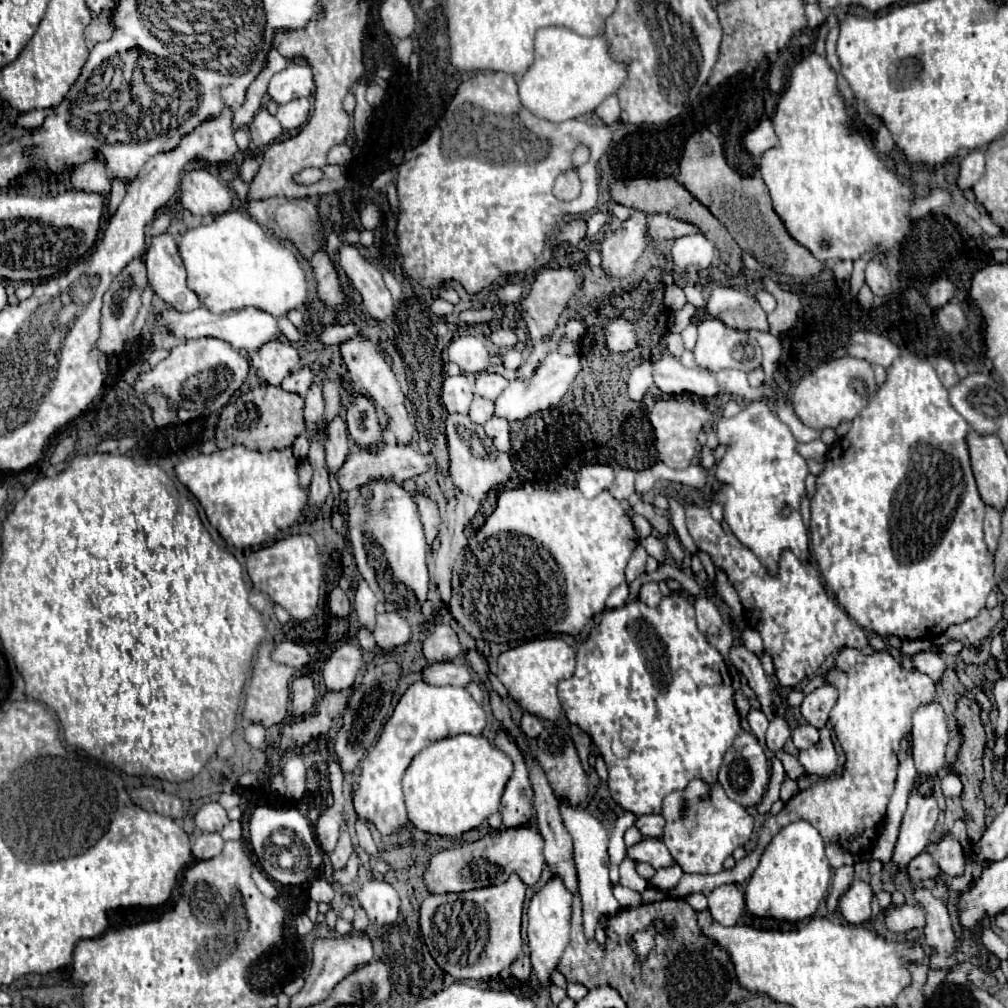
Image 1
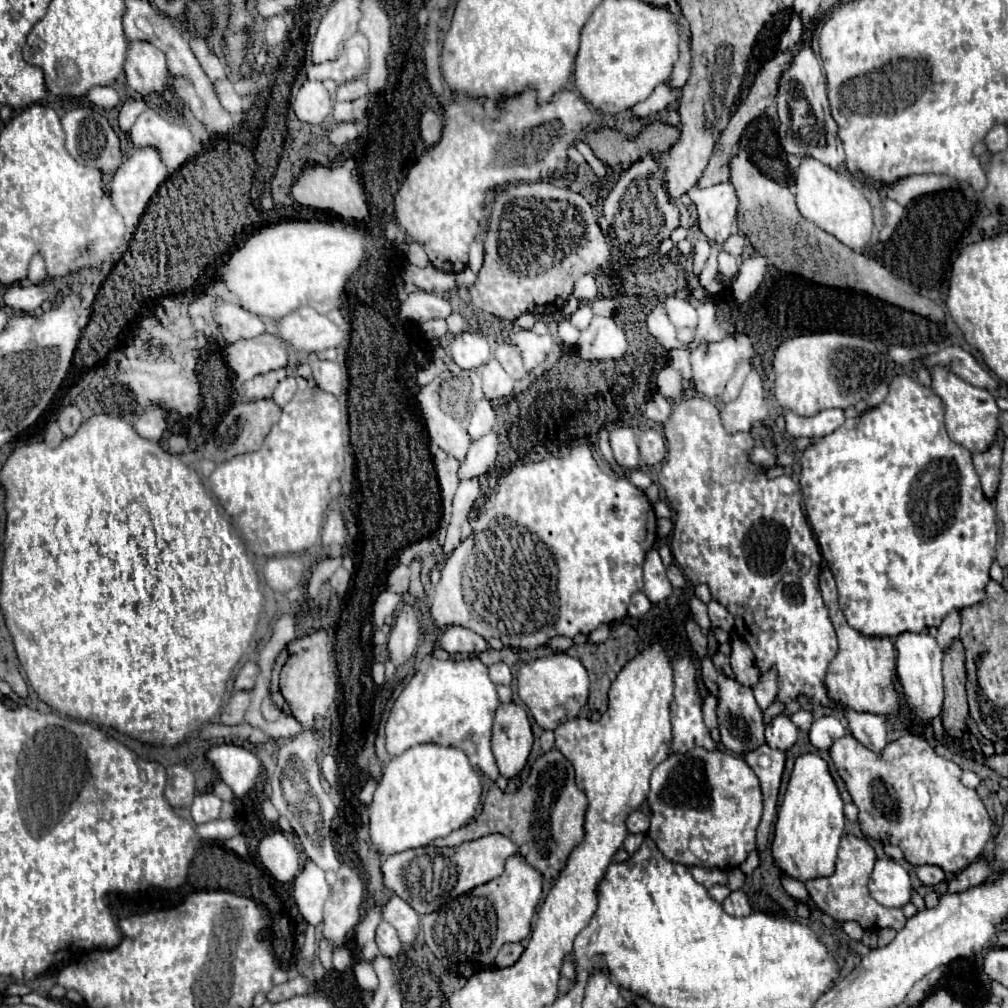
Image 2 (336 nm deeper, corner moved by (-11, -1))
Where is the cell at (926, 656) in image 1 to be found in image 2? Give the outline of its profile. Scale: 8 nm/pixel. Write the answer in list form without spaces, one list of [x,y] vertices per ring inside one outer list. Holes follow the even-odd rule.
[[[951,612],[951,616],[947,616],[947,620],[943,620],[943,624],[937,628],[937,644],[941,646],[943,652],[951,648],[951,644],[959,638],[959,628],[961,628],[959,612]]]

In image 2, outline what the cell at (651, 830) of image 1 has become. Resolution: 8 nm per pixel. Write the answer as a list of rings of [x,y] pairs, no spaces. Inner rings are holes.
[[[635,810],[627,818],[627,830],[631,834],[645,834],[649,830],[649,824],[651,824],[651,818],[645,812],[641,812],[641,810]]]

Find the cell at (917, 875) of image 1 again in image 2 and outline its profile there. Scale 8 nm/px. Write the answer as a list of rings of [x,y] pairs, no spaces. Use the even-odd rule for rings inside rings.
[[[919,866],[917,868],[917,878],[925,886],[937,886],[945,878],[945,872],[939,866]]]

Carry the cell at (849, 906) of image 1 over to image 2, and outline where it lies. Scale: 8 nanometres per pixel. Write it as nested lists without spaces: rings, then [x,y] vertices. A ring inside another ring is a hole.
[[[891,858],[877,860],[869,878],[869,892],[883,906],[905,906],[911,898],[907,870]]]

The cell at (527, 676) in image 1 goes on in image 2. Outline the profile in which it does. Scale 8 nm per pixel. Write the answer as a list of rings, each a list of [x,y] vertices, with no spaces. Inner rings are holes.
[[[565,652],[547,658],[537,658],[521,664],[517,672],[517,694],[527,704],[535,722],[545,730],[555,730],[559,724],[575,718],[589,696],[589,676],[585,666]]]

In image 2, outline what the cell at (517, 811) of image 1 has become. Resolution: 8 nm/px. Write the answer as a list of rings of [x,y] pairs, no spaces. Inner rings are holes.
[[[509,702],[497,708],[491,746],[495,764],[503,778],[511,780],[525,768],[533,746],[533,732],[529,716],[521,706]]]

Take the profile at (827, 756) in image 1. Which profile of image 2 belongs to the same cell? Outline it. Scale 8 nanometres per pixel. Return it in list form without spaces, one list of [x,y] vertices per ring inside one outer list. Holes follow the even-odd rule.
[[[845,734],[843,738],[835,740],[835,744],[829,748],[829,756],[835,770],[843,778],[853,802],[859,808],[859,824],[865,836],[899,846],[905,854],[905,860],[913,866],[935,864],[947,874],[961,872],[981,856],[993,826],[985,804],[981,802],[975,790],[965,788],[961,784],[961,768],[951,760],[941,758],[925,738],[913,734],[901,736],[899,740],[887,744],[885,756],[875,756],[871,750],[861,746],[851,734]]]

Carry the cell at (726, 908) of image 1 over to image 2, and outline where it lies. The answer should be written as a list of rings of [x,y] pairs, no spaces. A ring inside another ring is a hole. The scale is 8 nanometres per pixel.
[[[737,890],[737,892],[731,892],[727,896],[727,900],[723,900],[723,910],[731,916],[747,916],[747,914],[751,914],[751,904],[749,904],[745,892]]]

